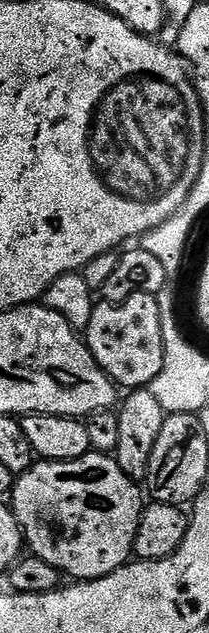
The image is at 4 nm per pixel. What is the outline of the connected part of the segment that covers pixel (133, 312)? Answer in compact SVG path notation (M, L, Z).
M136 294L122 302L100 305L92 307L83 330L83 341L90 354L114 386L126 386L124 389L129 392L147 388L158 376L164 356L160 312L154 295Z

